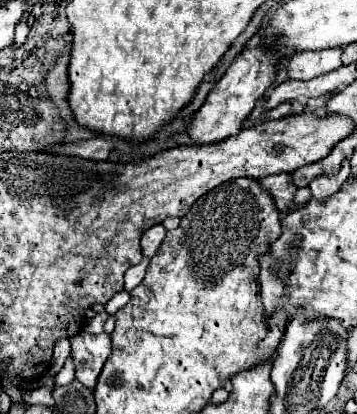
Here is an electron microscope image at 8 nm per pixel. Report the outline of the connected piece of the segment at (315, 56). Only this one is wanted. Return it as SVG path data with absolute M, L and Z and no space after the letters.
M325 49L325 51L305 51L295 53L287 65L287 77L309 81L313 77L325 75L331 69L341 67L341 49Z

